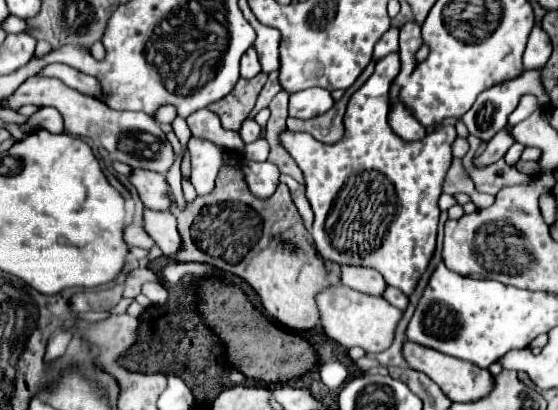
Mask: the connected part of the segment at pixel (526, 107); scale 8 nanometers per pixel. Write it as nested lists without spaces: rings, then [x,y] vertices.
[[[523,97],[523,99],[520,99],[517,108],[509,116],[508,124],[511,126],[518,124],[523,119],[527,119],[535,109],[539,109],[537,101],[533,97]]]

